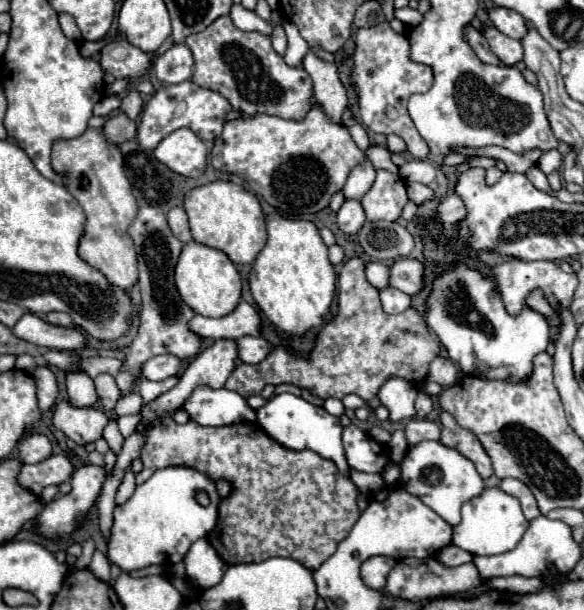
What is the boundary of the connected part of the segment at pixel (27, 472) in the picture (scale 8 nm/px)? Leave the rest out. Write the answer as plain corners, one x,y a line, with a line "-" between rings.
51,454
43,462
23,464
21,470
19,470
17,480
25,490
29,490
29,492
39,496
45,486
61,484
67,478
71,478
71,472
73,472
73,464
71,464
69,456

